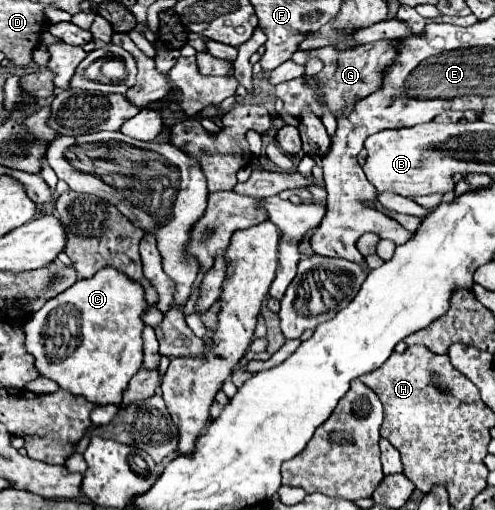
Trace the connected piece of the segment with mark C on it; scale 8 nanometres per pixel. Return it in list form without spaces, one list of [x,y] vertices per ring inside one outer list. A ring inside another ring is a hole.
[[[104,266],[94,276],[82,278],[68,290],[50,298],[36,314],[30,316],[30,320],[24,324],[26,348],[30,354],[34,354],[36,368],[44,376],[56,380],[60,388],[82,394],[92,402],[120,404],[132,376],[142,368],[142,330],[146,326],[142,316],[150,308],[152,306],[146,300],[144,286],[138,280],[124,276],[124,272],[118,268]]]

